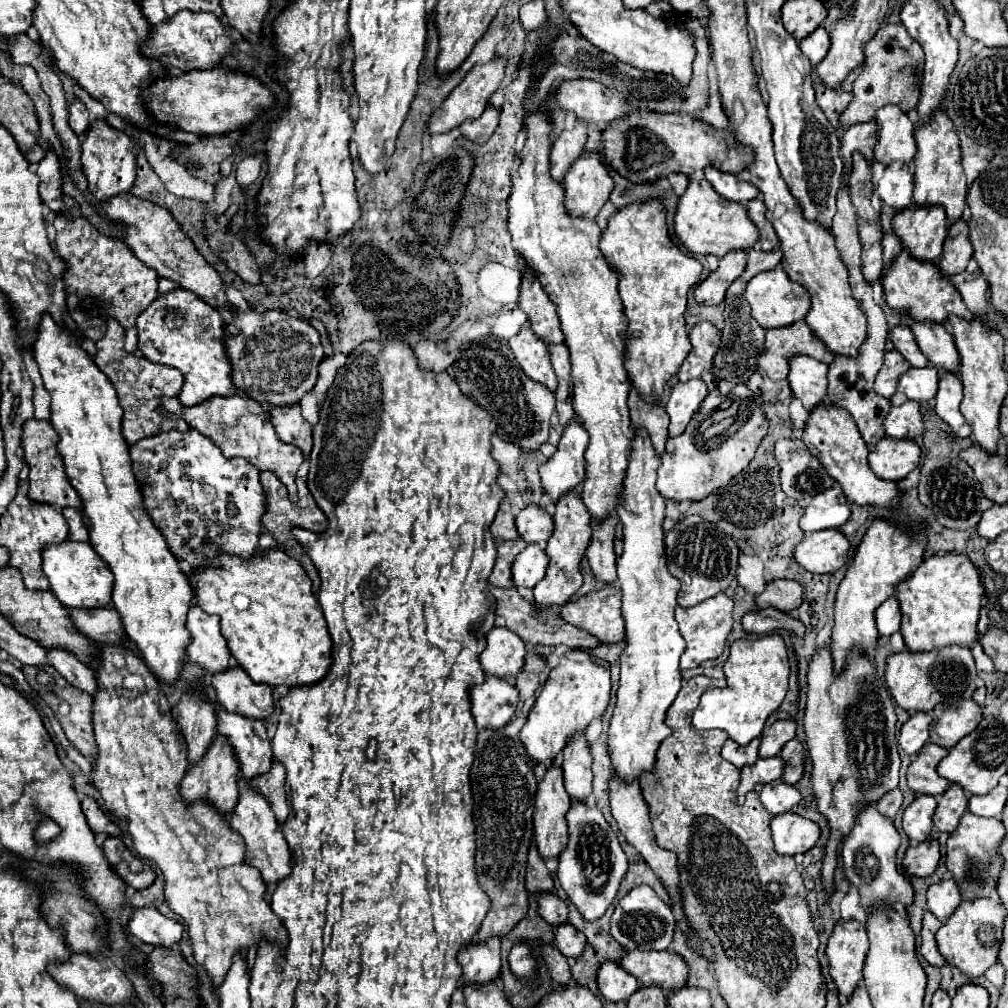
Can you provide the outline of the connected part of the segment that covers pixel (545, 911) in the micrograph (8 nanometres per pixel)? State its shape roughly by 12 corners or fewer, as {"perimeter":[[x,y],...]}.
{"perimeter":[[554,893],[538,895],[538,911],[550,925],[568,921],[568,905]]}

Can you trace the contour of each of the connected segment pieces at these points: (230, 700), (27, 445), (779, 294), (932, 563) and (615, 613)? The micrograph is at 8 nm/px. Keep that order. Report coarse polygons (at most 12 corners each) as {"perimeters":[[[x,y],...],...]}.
{"perimeters":[[[240,665],[212,675],[216,701],[250,719],[274,711],[272,687]],[[50,421],[22,433],[28,497],[80,509]],[[784,269],[752,277],[744,297],[762,329],[802,321],[808,291]],[[966,555],[928,557],[876,609],[910,651],[970,647],[984,587]],[[620,587],[568,601],[560,615],[604,643],[624,639]]]}

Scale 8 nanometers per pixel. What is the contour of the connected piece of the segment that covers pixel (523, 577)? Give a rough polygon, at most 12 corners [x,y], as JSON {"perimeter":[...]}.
{"perimeter":[[526,545],[512,565],[514,587],[532,589],[546,571],[540,545]]}

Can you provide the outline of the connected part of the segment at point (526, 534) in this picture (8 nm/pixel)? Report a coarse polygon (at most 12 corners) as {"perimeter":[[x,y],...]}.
{"perimeter":[[538,505],[516,515],[522,541],[542,543],[554,531],[552,517]]}

